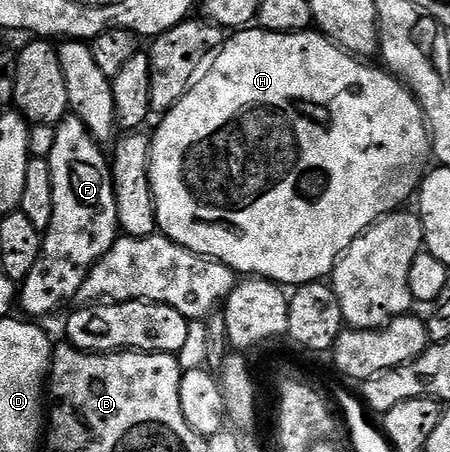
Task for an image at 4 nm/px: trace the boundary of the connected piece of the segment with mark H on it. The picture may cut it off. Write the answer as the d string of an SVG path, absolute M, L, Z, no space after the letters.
M249 26L233 31L213 55L207 71L169 112L163 113L161 120L164 121L157 126L156 133L151 133L148 181L152 187L152 205L156 208L157 229L178 246L199 256L209 256L248 278L275 280L281 286L299 286L331 277L332 269L354 238L383 216L403 209L411 196L413 199L430 164L430 133L419 102L403 80L383 67L371 68L368 64L371 63L344 51L316 30L268 32L259 26Z

